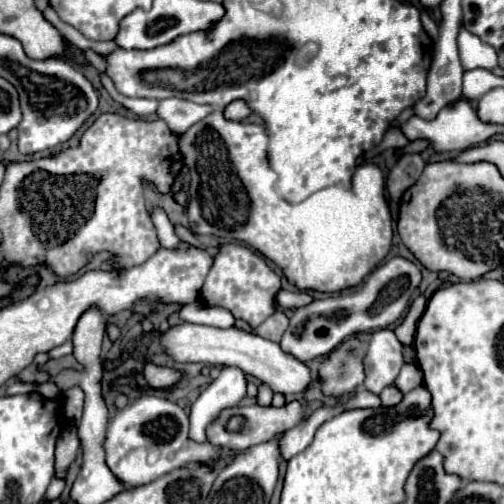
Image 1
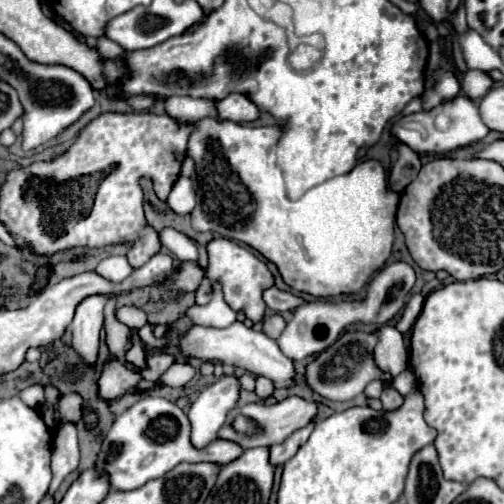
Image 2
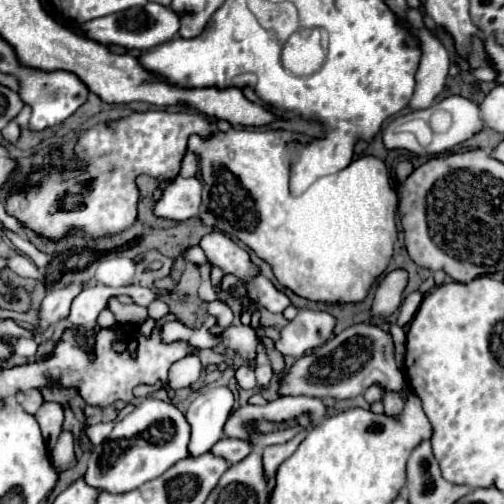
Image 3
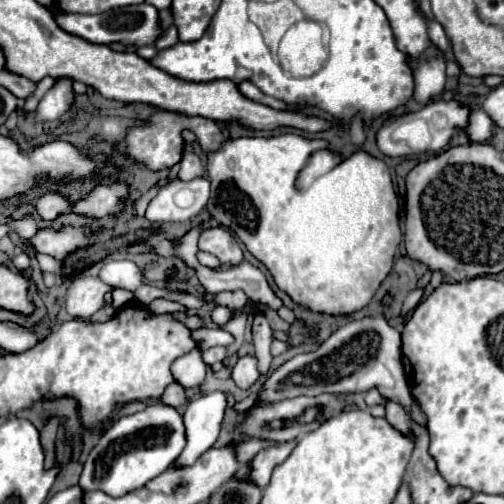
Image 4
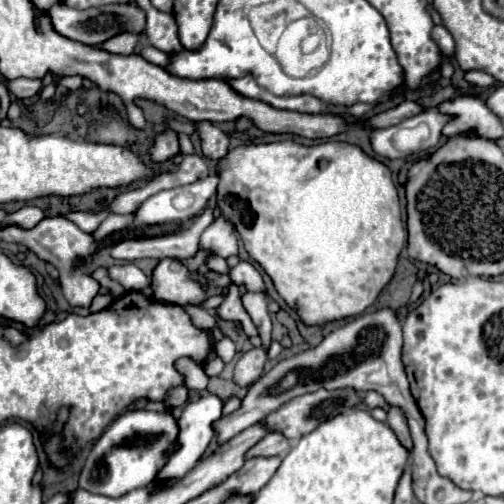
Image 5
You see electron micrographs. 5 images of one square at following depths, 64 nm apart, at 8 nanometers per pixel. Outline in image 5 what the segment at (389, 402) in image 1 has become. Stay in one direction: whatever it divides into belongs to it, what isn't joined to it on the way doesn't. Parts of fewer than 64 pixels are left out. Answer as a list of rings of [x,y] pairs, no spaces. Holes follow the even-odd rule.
[[[390,406],[390,410],[388,410],[388,426],[396,432],[398,440],[404,440],[402,444],[412,444],[408,424],[406,424],[406,416],[404,416],[404,412],[400,408]]]

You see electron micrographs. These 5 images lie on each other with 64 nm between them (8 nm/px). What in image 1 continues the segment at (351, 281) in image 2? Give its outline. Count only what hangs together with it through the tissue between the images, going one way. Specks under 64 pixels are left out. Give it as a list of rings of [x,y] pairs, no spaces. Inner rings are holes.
[[[212,110],[204,120],[196,122],[192,128],[188,128],[182,136],[180,136],[180,152],[184,158],[184,166],[188,166],[190,170],[190,184],[188,184],[188,228],[192,234],[210,234],[210,236],[218,236],[218,238],[226,238],[226,240],[244,240],[246,244],[250,244],[252,248],[256,248],[258,252],[262,252],[268,260],[272,260],[288,278],[290,284],[298,286],[300,290],[320,290],[320,292],[340,292],[344,288],[352,288],[356,284],[360,284],[386,256],[392,244],[392,216],[390,216],[390,206],[388,200],[384,196],[384,176],[380,172],[378,166],[374,164],[362,164],[356,168],[354,178],[352,178],[352,188],[346,190],[344,186],[332,186],[332,188],[324,188],[316,194],[312,194],[310,198],[306,198],[300,204],[288,204],[286,200],[282,200],[276,190],[274,190],[274,182],[276,182],[276,174],[270,170],[268,166],[268,158],[266,158],[266,130],[260,124],[244,124],[244,122],[232,122],[224,118],[224,110]]]

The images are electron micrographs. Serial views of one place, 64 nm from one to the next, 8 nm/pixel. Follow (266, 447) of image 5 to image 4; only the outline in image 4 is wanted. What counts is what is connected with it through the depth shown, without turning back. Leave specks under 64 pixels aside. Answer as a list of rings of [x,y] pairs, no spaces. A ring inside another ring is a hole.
[[[256,438],[234,442],[234,454],[236,454],[238,464],[250,462],[256,456],[256,452],[260,452],[260,448],[264,448],[264,446],[268,446],[268,444],[264,444],[264,440],[256,440]]]

